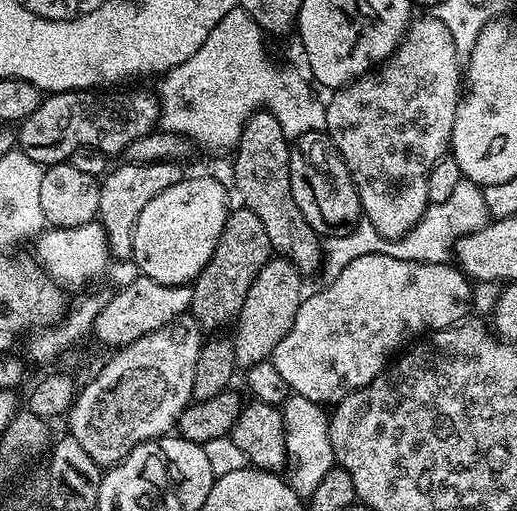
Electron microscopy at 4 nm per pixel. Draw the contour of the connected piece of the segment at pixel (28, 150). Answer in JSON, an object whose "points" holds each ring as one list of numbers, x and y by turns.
{"points":[[89,88,52,92,41,101,38,112,19,123,18,149,43,168,67,162,77,148,98,148,109,156,123,155,134,140,157,129,161,114,155,93,124,88]]}

